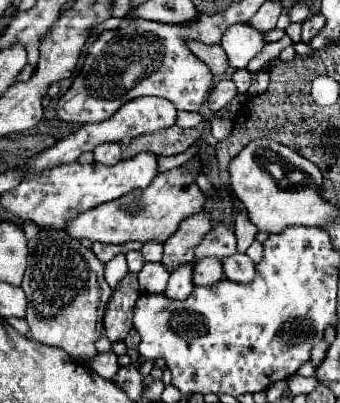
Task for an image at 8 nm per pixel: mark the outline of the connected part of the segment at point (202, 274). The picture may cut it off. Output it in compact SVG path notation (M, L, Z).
M207 256L203 260L193 260L193 284L197 286L211 286L223 280L223 268L221 262L213 256Z

